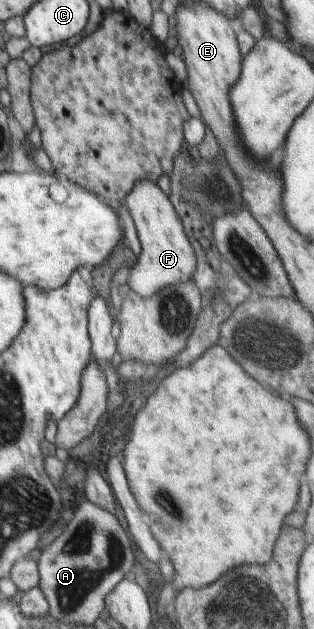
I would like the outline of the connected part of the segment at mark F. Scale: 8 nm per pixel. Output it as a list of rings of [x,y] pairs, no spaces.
[[[143,178],[127,192],[124,198],[131,220],[133,221],[137,240],[140,244],[140,254],[135,265],[130,268],[126,284],[135,294],[143,298],[151,298],[157,292],[161,293],[169,286],[187,282],[195,270],[195,254],[183,233],[179,216],[175,214],[171,202],[151,180]]]

